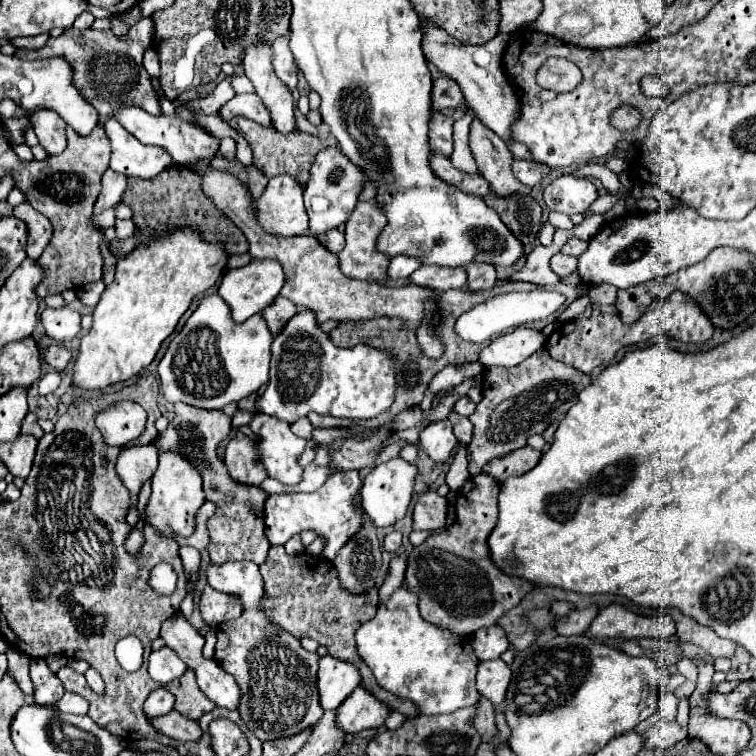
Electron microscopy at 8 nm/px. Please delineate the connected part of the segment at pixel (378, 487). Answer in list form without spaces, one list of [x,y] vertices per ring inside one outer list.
[[[401,458],[389,460],[385,464],[379,464],[363,482],[361,486],[361,504],[365,514],[371,518],[375,526],[391,526],[397,520],[401,520],[409,508],[411,502],[411,492],[415,484],[415,474],[417,468]]]

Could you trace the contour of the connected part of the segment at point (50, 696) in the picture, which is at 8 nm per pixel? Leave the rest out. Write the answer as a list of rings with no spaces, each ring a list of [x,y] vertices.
[[[31,660],[31,680],[37,704],[55,704],[65,694],[61,680],[49,670],[45,660]]]

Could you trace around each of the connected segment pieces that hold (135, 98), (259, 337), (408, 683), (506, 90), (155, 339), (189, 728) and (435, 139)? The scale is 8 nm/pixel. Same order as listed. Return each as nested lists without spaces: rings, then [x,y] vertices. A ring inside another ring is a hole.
[[[149,18],[139,20],[129,28],[125,36],[115,36],[111,30],[77,30],[69,28],[59,38],[51,38],[43,50],[15,50],[13,56],[23,60],[37,58],[65,58],[73,68],[73,82],[79,94],[99,112],[99,124],[109,118],[111,104],[139,106],[149,114],[161,114],[157,92],[151,86],[151,78],[143,68],[143,52],[153,46],[153,22]]]
[[[219,294],[205,296],[197,310],[191,314],[183,330],[171,340],[163,360],[159,362],[159,376],[161,376],[161,390],[169,402],[187,402],[191,406],[203,406],[207,410],[217,410],[227,406],[229,402],[239,402],[241,398],[249,396],[251,392],[259,390],[263,384],[269,380],[269,360],[271,360],[271,342],[273,334],[267,328],[267,322],[263,320],[261,314],[251,316],[247,322],[237,324],[231,318],[231,308],[225,304],[225,300]],[[191,334],[211,334],[215,338],[215,354],[219,354],[219,362],[223,362],[223,370],[227,370],[227,390],[223,394],[215,394],[215,398],[195,398],[195,394],[187,394],[179,382],[175,382],[175,354],[179,354],[179,346],[191,338]]]
[[[403,586],[387,606],[379,606],[373,620],[359,626],[355,640],[359,656],[371,668],[377,684],[403,700],[411,700],[421,716],[449,714],[477,704],[475,672],[479,660],[471,650],[469,638],[455,638],[449,630],[423,622],[415,598]]]
[[[421,22],[423,30],[423,52],[429,62],[433,62],[443,74],[453,78],[465,96],[465,102],[475,110],[475,116],[493,130],[501,140],[511,140],[511,126],[519,120],[521,100],[513,90],[511,82],[503,74],[503,52],[507,44],[513,40],[513,34],[497,34],[491,42],[481,46],[467,46],[455,42],[445,30],[439,30],[433,22]]]
[[[191,230],[165,234],[117,262],[115,280],[105,288],[95,306],[93,328],[81,338],[71,384],[83,390],[105,390],[117,382],[141,376],[193,298],[213,288],[223,274],[225,262],[227,256],[219,246],[199,242]]]
[[[173,710],[173,714],[167,714],[163,718],[153,718],[151,724],[163,732],[165,736],[177,740],[177,742],[195,742],[201,738],[201,728],[197,722],[191,722],[189,718],[183,718],[179,712]]]
[[[433,112],[429,120],[429,146],[433,154],[453,154],[453,118],[441,112]]]

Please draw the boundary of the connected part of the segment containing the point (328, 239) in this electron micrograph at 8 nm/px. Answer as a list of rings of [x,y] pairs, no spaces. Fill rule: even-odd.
[[[337,228],[335,230],[329,230],[329,232],[323,232],[317,236],[317,240],[333,254],[339,254],[339,250],[343,248],[343,242],[345,242],[345,236],[343,232],[339,232]]]

